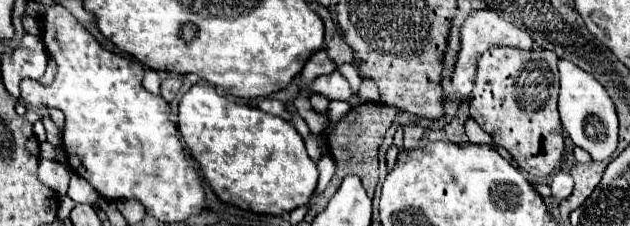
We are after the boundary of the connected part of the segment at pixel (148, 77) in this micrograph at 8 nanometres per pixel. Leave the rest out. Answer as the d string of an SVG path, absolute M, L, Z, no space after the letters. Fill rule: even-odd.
M150 68L144 70L142 84L144 84L144 88L146 88L148 92L158 94L158 90L160 90L160 82L162 82L162 78L160 78L160 72L158 72L158 70L150 70Z

